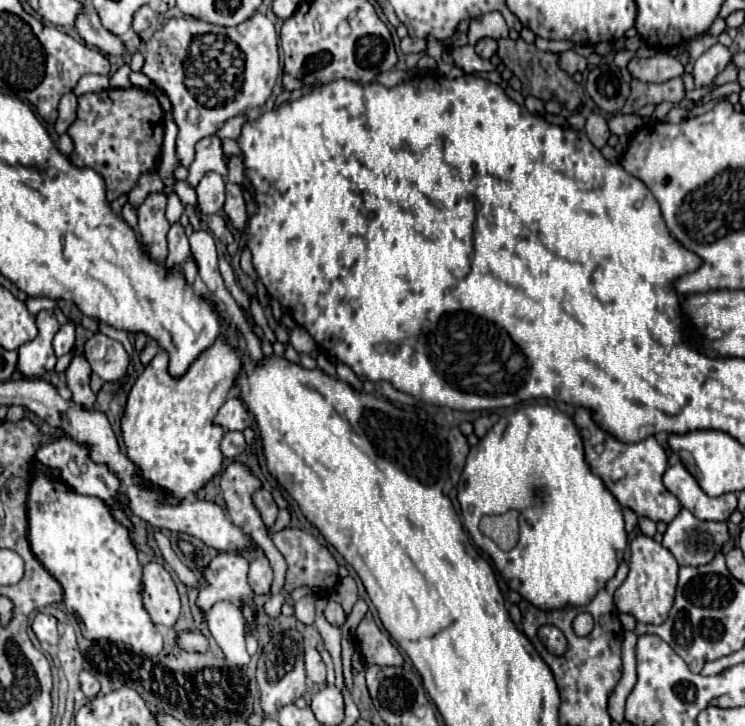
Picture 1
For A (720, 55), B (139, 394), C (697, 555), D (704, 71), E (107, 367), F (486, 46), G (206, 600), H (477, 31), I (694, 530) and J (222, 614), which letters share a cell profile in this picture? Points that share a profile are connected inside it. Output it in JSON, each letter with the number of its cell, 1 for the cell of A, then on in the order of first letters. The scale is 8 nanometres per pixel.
{"A":1,"B":2,"C":3,"D":1,"E":4,"F":5,"G":6,"H":7,"I":3,"J":8}

